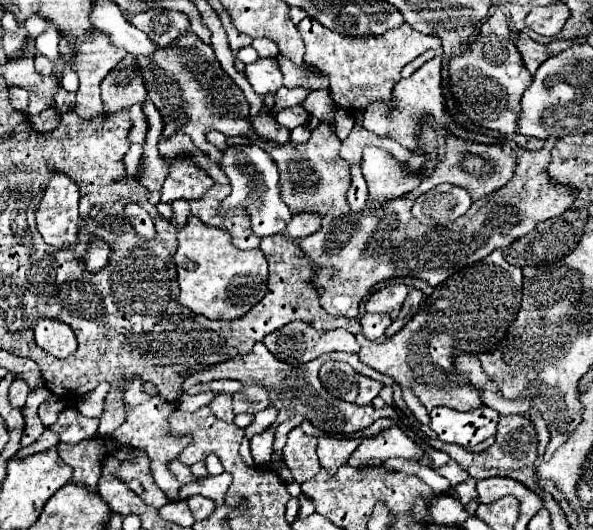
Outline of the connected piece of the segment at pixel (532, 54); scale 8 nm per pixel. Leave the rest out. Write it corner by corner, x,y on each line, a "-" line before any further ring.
520,33
516,37
516,47
518,51
522,53
522,59
524,59
524,65
526,69
534,75
534,71
550,57
566,51
570,45
538,45
532,37
528,37
526,33

